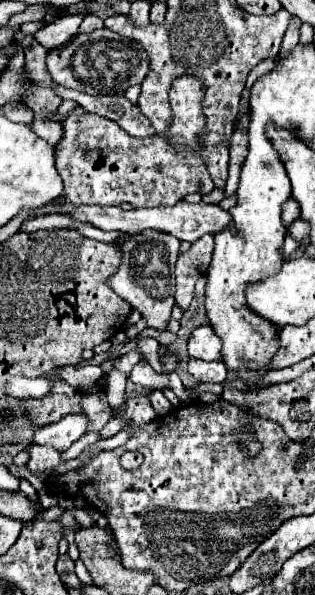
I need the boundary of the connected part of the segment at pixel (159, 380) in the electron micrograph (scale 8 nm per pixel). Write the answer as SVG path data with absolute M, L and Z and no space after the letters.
M140 361L140 363L136 363L136 367L132 369L132 373L130 373L130 377L128 377L132 383L136 383L136 385L142 385L142 387L156 387L156 389L168 389L168 375L164 375L164 373L156 373L152 367L150 367L150 363L148 361Z

